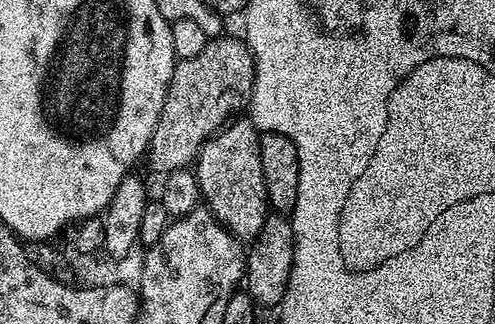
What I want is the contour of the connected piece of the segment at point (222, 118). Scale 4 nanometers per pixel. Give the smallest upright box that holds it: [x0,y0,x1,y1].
[146,34,255,176]

